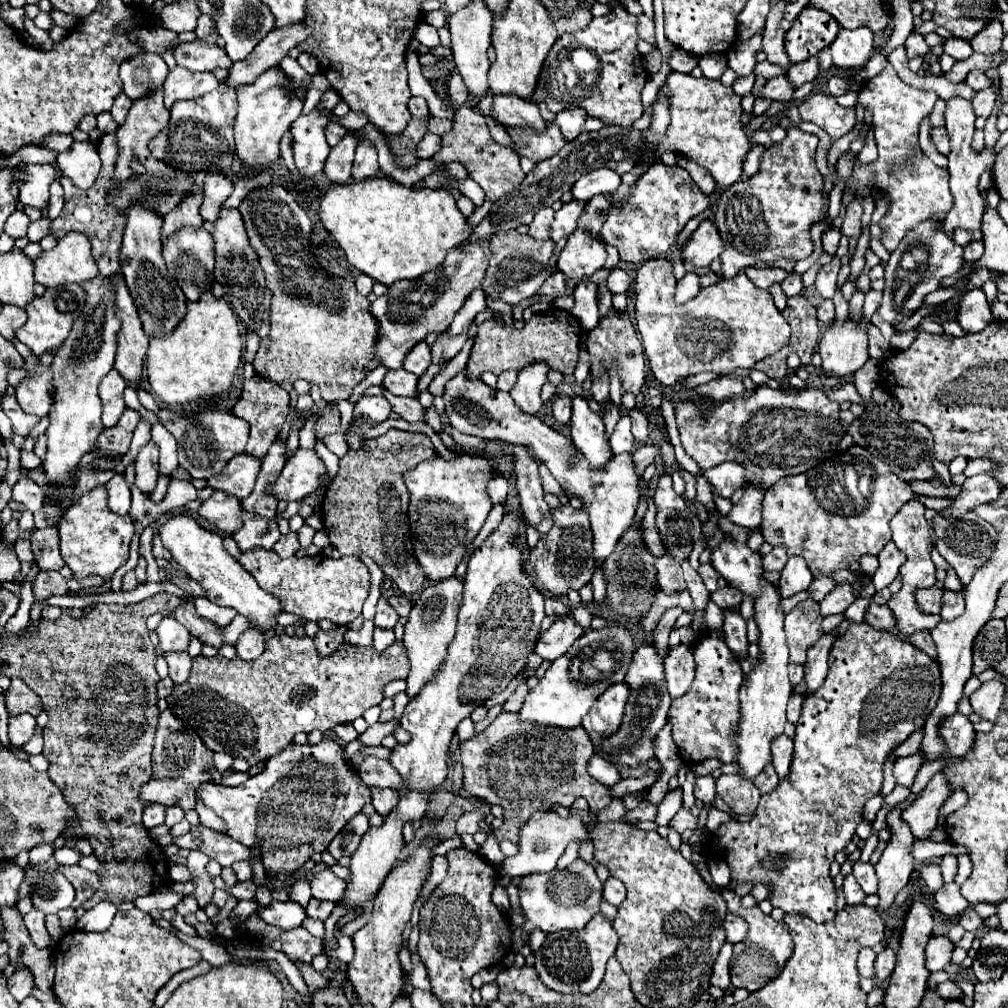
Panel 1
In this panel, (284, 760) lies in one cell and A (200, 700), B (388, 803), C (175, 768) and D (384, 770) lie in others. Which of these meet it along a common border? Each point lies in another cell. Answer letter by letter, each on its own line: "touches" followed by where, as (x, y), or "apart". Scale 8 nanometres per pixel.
A: touches (280, 751)
B: touches (370, 793)
C: touches (199, 787)
D: touches (361, 778)

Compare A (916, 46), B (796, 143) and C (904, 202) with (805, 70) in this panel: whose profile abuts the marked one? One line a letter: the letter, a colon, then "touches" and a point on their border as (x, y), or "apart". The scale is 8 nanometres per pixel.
A: apart
B: apart
C: apart

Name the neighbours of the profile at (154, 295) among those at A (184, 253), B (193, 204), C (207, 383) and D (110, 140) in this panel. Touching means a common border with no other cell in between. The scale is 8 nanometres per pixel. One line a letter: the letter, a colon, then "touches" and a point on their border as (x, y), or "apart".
A: touches (170, 273)
B: touches (161, 228)
C: touches (176, 325)
D: touches (121, 242)

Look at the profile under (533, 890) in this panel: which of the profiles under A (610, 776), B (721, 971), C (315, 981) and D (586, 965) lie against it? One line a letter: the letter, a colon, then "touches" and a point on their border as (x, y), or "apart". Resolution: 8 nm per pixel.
A: apart
B: apart
C: apart
D: touches (573, 929)

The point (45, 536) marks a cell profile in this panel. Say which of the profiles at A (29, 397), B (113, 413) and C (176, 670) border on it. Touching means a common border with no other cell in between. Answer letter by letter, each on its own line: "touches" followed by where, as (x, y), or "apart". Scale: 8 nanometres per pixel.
A: apart
B: apart
C: apart

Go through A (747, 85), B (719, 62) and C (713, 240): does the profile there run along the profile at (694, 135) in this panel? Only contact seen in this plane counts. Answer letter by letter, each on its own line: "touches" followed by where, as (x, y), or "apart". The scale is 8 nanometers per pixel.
A: touches (735, 92)
B: touches (710, 77)
C: apart

